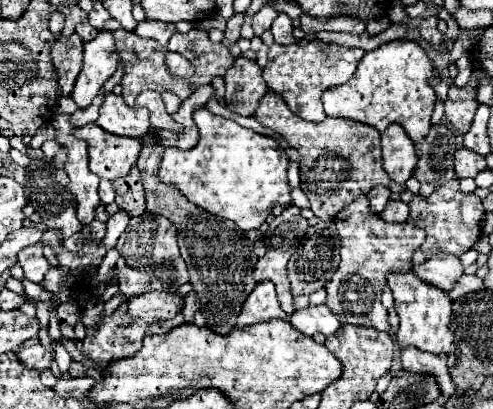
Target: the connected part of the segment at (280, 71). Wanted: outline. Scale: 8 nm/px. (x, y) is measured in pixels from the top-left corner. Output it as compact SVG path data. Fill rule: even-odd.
M319 39L309 41L305 46L298 45L297 42L288 46L271 45L269 63L263 69L263 79L269 91L281 95L293 113L297 113L305 121L319 123L327 117L321 105L323 91L333 85L341 85L349 81L363 55L365 55L363 49L329 45Z

